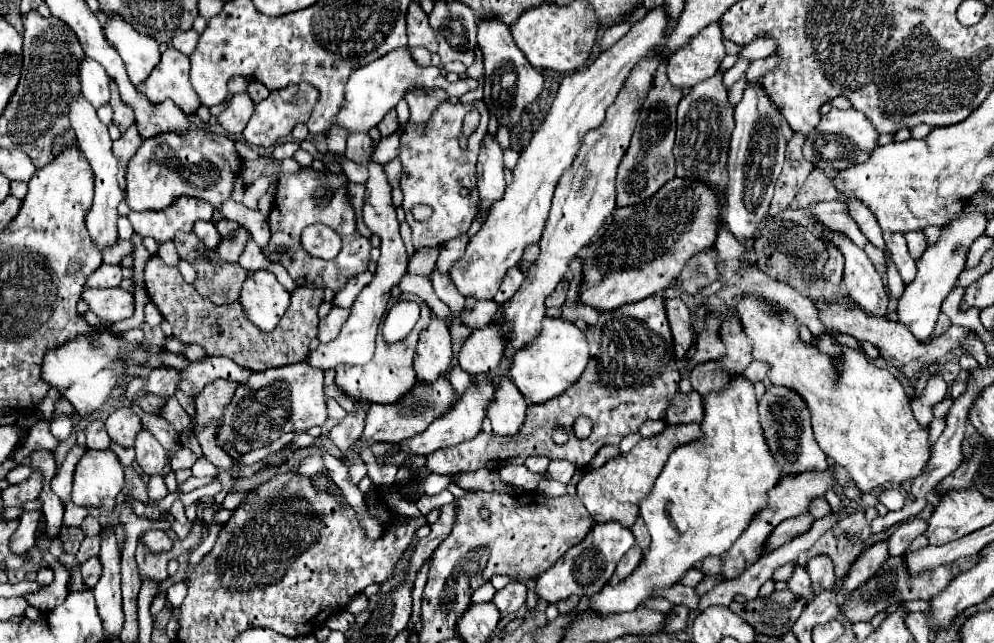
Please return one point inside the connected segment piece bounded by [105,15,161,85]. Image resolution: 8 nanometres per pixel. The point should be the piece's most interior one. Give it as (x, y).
(140, 53)

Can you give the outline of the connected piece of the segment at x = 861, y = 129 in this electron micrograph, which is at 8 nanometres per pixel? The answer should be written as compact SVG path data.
M833 109L831 113L823 115L817 131L805 139L803 155L809 161L813 161L813 165L819 169L833 167L833 169L841 171L841 169L847 169L849 165L865 163L869 159L869 155L873 153L873 149L879 145L877 141L879 141L877 129L873 129L873 125L869 123L869 119L863 113L859 113L855 109L847 109L847 111Z

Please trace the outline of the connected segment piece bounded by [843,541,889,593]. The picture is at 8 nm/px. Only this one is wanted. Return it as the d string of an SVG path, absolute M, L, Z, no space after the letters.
M879 541L879 543L871 545L871 547L867 547L863 551L863 555L853 563L847 579L843 581L843 591L851 593L853 589L857 589L865 581L869 581L869 577L873 577L873 573L877 573L877 569L881 569L881 565L887 559L889 559L887 541Z

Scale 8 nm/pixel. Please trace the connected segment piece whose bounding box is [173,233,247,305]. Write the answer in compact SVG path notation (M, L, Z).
M177 233L173 243L177 247L179 257L187 259L193 265L193 269L197 271L197 279L195 279L193 285L199 291L201 297L207 297L215 305L237 301L241 285L243 285L243 281L247 277L247 271L239 263L221 261L221 257L217 257L217 251L215 249L205 249L205 245L201 245L201 241L199 241L199 237L195 233Z

